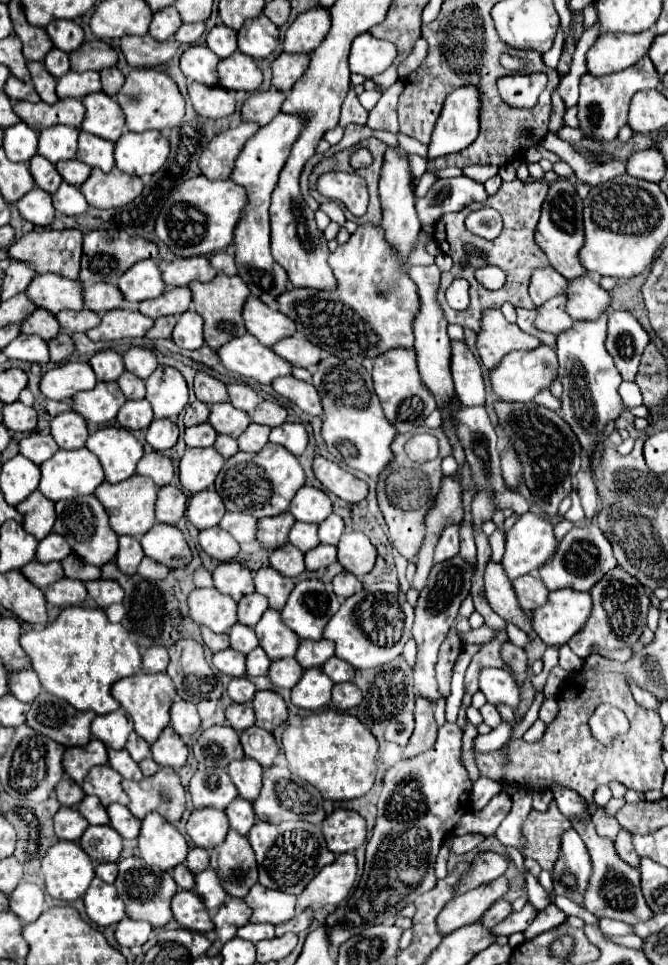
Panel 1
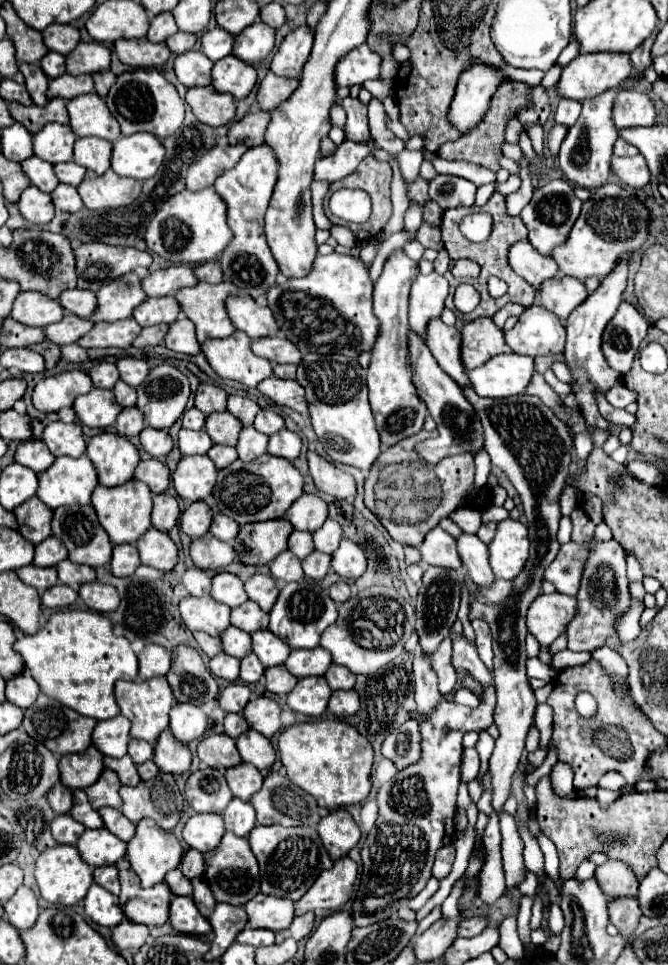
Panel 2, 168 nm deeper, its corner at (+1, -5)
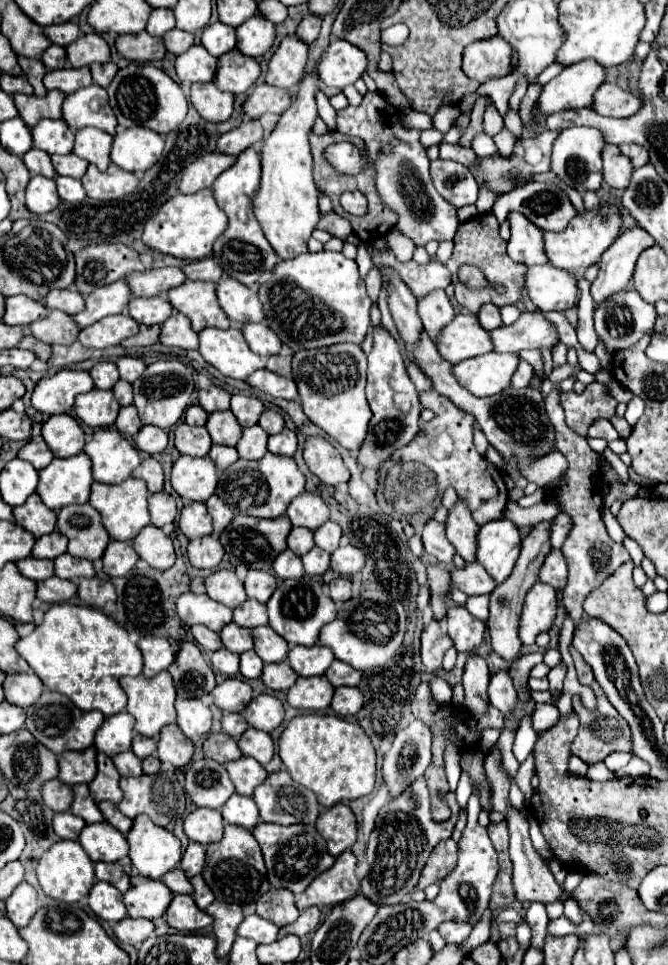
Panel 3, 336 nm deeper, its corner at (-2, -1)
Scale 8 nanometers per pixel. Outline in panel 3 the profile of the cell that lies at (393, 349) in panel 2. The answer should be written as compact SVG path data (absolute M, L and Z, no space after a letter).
M385 328L375 330L375 344L369 354L365 392L367 402L371 404L373 418L369 422L369 436L365 438L361 450L357 452L357 464L363 468L379 470L381 462L387 462L393 450L407 446L415 438L415 434L419 432L419 414L421 414L419 394L405 372L399 346Z

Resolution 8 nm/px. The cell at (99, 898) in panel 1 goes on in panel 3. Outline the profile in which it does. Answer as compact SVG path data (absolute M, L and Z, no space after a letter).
M95 882L89 892L89 906L99 918L107 922L119 922L127 916L123 894L115 890L115 886L109 886L109 882Z

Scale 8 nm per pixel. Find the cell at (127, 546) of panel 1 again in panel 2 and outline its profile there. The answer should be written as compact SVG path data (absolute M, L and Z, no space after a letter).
M116 544L114 546L112 562L110 562L110 570L114 576L120 576L120 578L132 576L138 566L140 566L140 558L138 558L138 550L134 544Z

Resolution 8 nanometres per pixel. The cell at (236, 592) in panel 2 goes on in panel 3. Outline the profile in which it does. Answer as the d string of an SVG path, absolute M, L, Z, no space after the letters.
M219 570L205 578L205 592L231 610L247 598L243 582L235 576L233 570Z

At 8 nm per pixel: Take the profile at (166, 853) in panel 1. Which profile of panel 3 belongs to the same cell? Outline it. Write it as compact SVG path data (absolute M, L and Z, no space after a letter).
M137 816L133 820L133 828L125 838L129 842L131 864L145 878L159 880L181 862L179 838L173 832L155 826L145 816Z

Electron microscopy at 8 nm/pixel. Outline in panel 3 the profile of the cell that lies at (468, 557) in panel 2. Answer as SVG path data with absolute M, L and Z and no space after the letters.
M457 498L453 508L449 508L447 520L445 520L445 528L447 528L449 542L463 556L463 560L465 562L475 562L475 550L477 550L475 538L477 538L479 526L471 518L469 506L467 506L465 500Z

